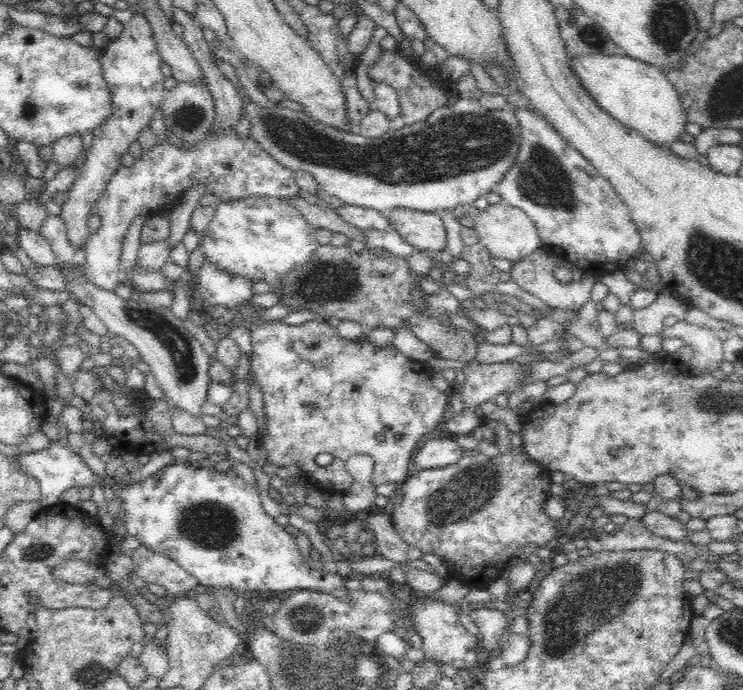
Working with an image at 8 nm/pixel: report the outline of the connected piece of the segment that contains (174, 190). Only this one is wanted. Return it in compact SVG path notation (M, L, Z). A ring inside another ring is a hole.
M216 127L207 132L207 135L196 143L184 143L183 146L172 145L166 139L163 143L157 142L153 147L144 149L131 166L122 165L110 178L96 201L94 210L101 219L101 226L96 232L92 232L89 240L85 242L85 280L89 280L102 290L113 291L120 283L120 256L122 241L128 233L131 221L140 214L146 216L158 214L162 210L172 209L177 206L196 186L203 184L206 193L219 196L222 202L240 200L251 196L274 196L281 199L298 197L299 188L295 181L295 172L284 167L272 158L270 153L264 152L260 145L250 138L241 138L235 129L228 129L225 133L216 133Z

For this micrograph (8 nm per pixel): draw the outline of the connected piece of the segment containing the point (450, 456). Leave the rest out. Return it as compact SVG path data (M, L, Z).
M454 437L432 438L420 446L414 456L414 471L446 468L462 460L464 450L460 448Z

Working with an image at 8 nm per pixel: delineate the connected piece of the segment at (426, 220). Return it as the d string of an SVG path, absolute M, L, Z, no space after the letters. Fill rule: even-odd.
M395 208L386 214L389 225L415 249L437 253L446 249L446 229L440 212Z

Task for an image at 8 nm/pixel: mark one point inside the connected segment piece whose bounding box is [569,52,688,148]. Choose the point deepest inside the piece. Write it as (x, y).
(638, 95)

